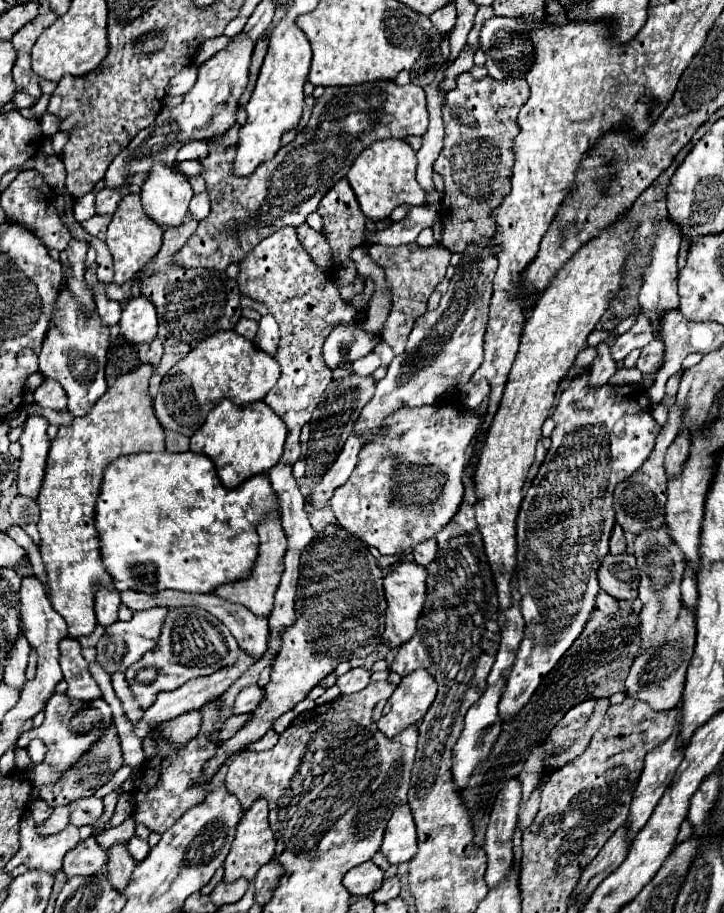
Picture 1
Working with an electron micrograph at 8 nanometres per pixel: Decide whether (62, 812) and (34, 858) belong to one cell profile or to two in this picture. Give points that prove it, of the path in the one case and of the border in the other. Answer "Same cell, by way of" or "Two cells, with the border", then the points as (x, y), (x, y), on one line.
Two cells, with the border (36, 824), (35, 832), (42, 837), (48, 837), (48, 835), (56, 835), (56, 833), (65, 829), (68, 823)

